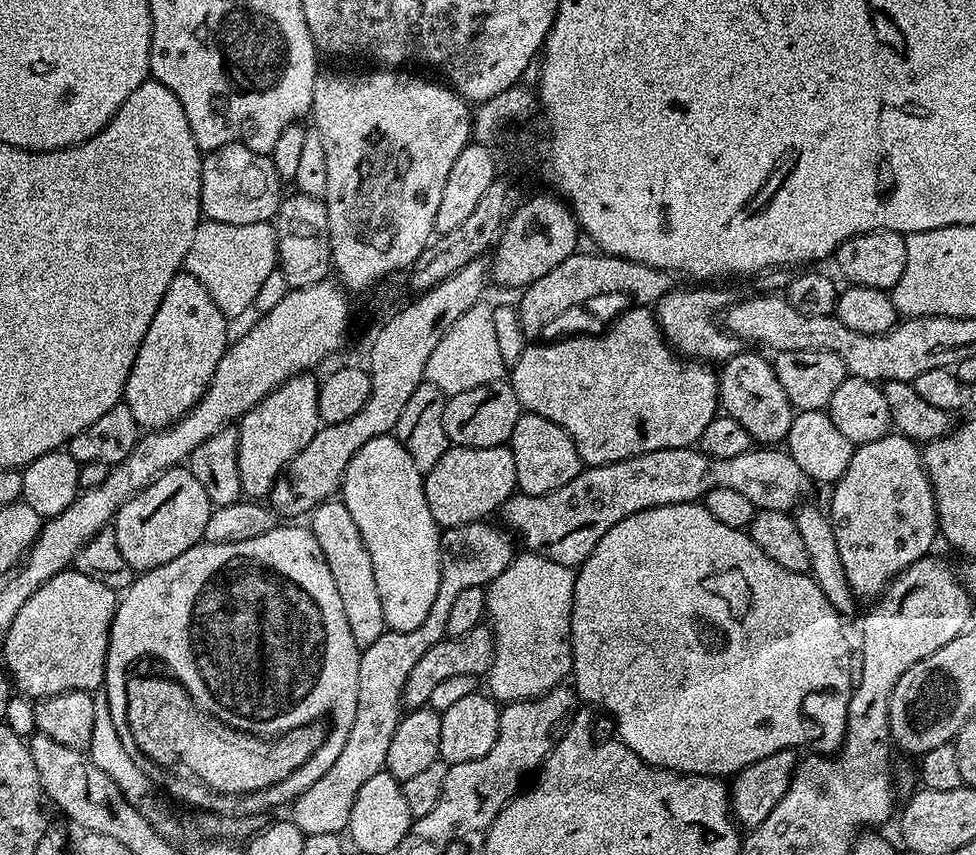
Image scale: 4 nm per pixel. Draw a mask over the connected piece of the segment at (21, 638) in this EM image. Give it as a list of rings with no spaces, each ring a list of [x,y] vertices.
[[[65,570],[54,574],[41,588],[34,590],[30,598],[14,614],[10,630],[2,642],[4,664],[12,678],[15,691],[33,701],[45,700],[47,696],[63,692],[92,692],[104,683],[104,667],[108,653],[108,635],[112,629],[112,619],[116,613],[118,596],[113,589],[86,578],[86,574],[75,570]]]

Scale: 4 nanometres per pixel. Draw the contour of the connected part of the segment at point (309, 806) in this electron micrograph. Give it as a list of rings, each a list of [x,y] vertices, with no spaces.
[[[475,520],[441,531],[438,598],[434,598],[434,606],[430,606],[426,622],[422,622],[418,630],[409,632],[385,630],[378,642],[361,651],[358,706],[354,710],[354,726],[350,726],[350,734],[346,737],[342,752],[334,759],[334,766],[323,769],[321,776],[309,788],[305,787],[290,804],[292,824],[298,826],[298,830],[305,836],[343,833],[347,829],[350,810],[354,810],[354,798],[358,798],[358,790],[362,790],[363,784],[374,778],[374,774],[385,771],[386,750],[390,750],[390,738],[394,738],[394,730],[402,715],[406,678],[410,676],[410,670],[414,670],[418,658],[422,658],[422,654],[426,654],[430,646],[445,639],[446,617],[450,614],[454,598],[458,598],[462,590],[484,588],[491,584],[498,578],[498,574],[502,574],[502,570],[506,570],[506,566],[510,566],[514,559],[513,537],[503,527],[495,528],[488,523],[492,522]]]

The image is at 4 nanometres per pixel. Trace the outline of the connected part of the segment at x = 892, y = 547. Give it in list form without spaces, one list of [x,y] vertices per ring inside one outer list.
[[[889,434],[869,444],[859,445],[852,453],[850,466],[846,466],[846,474],[842,474],[842,478],[836,481],[831,492],[832,501],[826,504],[826,511],[832,522],[834,542],[838,542],[838,554],[842,558],[842,570],[846,570],[846,582],[852,587],[852,593],[858,598],[864,598],[864,596],[875,598],[879,596],[880,593],[888,587],[890,581],[892,581],[906,565],[918,562],[921,558],[929,555],[929,553],[933,551],[932,543],[938,540],[936,499],[932,493],[932,483],[928,480],[928,471],[924,468],[924,457],[921,449],[917,447],[913,441],[907,440],[907,438],[899,434]]]

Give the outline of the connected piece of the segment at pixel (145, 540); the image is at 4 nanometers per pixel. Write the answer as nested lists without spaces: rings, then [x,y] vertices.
[[[187,467],[167,468],[116,511],[114,527],[122,558],[130,562],[136,574],[174,562],[178,554],[186,554],[186,550],[204,540],[206,521],[210,519],[213,507],[206,490],[202,490],[198,478],[194,478]]]

